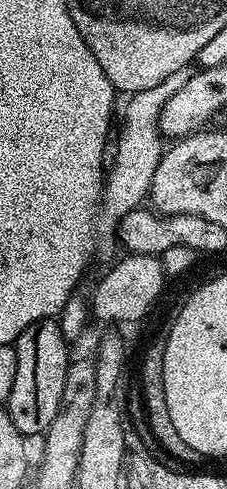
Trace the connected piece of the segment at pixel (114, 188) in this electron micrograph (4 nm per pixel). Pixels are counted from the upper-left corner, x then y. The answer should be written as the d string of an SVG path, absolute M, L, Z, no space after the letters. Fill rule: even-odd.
M188 64L166 77L153 88L133 92L124 107L122 123L118 125L119 152L117 160L110 171L105 174L103 201L94 201L94 223L101 231L115 230L121 217L132 210L137 210L140 203L134 199L144 200L149 196L152 188L154 172L158 161L164 152L164 143L159 130L159 119L162 105L174 97L194 77L197 70L195 64Z

